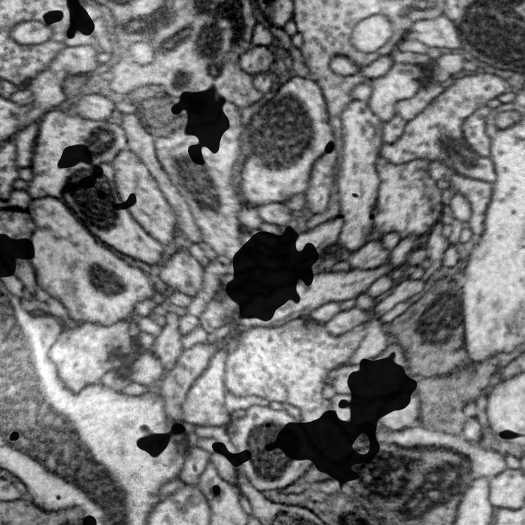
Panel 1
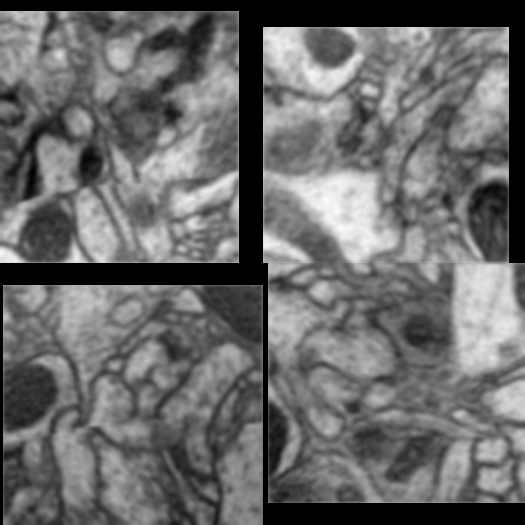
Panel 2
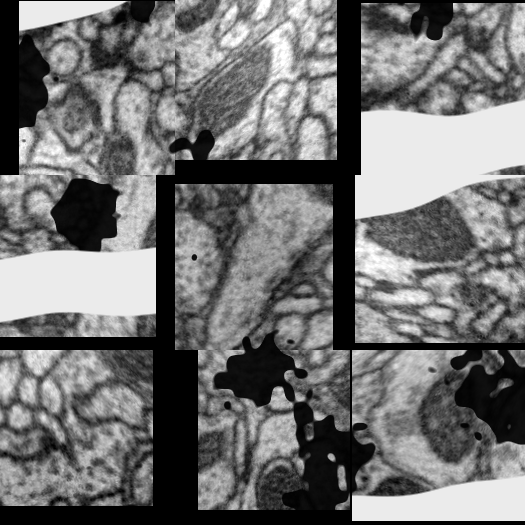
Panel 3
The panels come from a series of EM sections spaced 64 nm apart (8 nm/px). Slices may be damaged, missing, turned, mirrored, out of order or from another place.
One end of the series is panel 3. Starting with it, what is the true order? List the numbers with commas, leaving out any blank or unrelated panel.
3, 2, 1

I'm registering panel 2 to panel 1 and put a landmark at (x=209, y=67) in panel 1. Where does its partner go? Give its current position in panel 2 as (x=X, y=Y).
(x=193, y=72)

